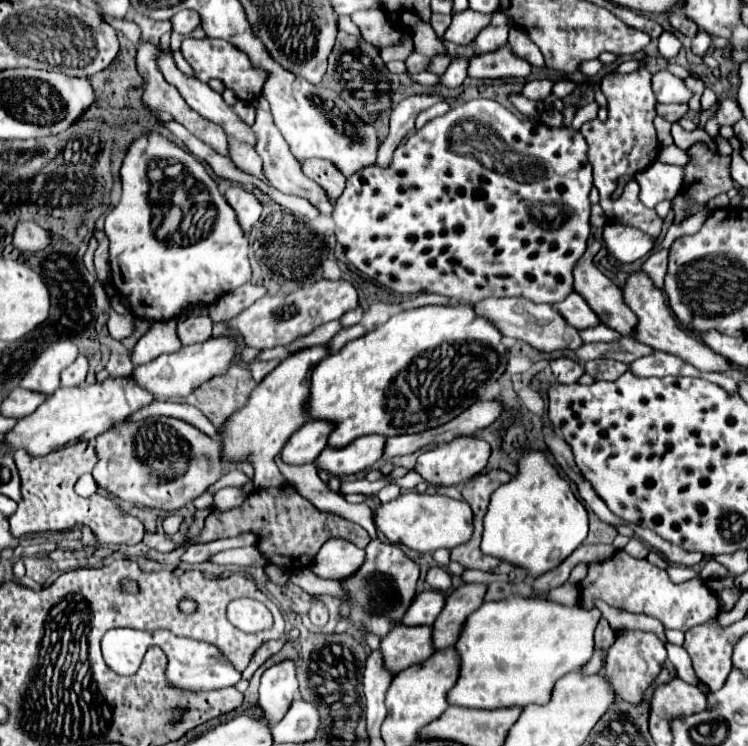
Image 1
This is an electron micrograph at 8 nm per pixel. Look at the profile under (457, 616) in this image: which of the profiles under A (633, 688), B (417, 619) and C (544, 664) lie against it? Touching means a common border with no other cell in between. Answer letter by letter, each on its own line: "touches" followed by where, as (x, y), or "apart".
A: apart
B: touches (440, 611)
C: touches (464, 621)

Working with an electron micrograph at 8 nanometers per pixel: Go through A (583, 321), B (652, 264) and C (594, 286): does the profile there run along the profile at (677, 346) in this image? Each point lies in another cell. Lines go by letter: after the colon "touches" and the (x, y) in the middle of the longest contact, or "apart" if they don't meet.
A: apart
B: touches (651, 279)
C: touches (630, 310)

